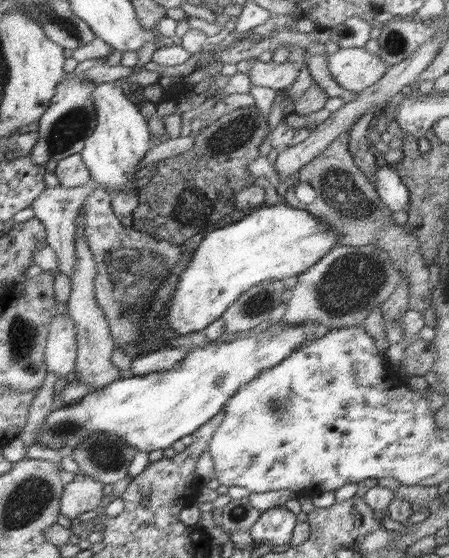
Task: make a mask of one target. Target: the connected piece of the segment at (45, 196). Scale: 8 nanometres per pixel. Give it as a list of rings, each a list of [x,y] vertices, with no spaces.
[[[93,180],[81,187],[47,186],[30,205],[34,211],[34,216],[42,221],[42,225],[45,225],[47,245],[58,257],[57,271],[66,274],[68,277],[73,273],[73,266],[77,261],[75,255],[75,243],[77,243],[76,219],[81,213],[81,207],[83,207],[87,196],[93,191],[93,188],[97,187],[100,187],[99,184],[95,184]]]

